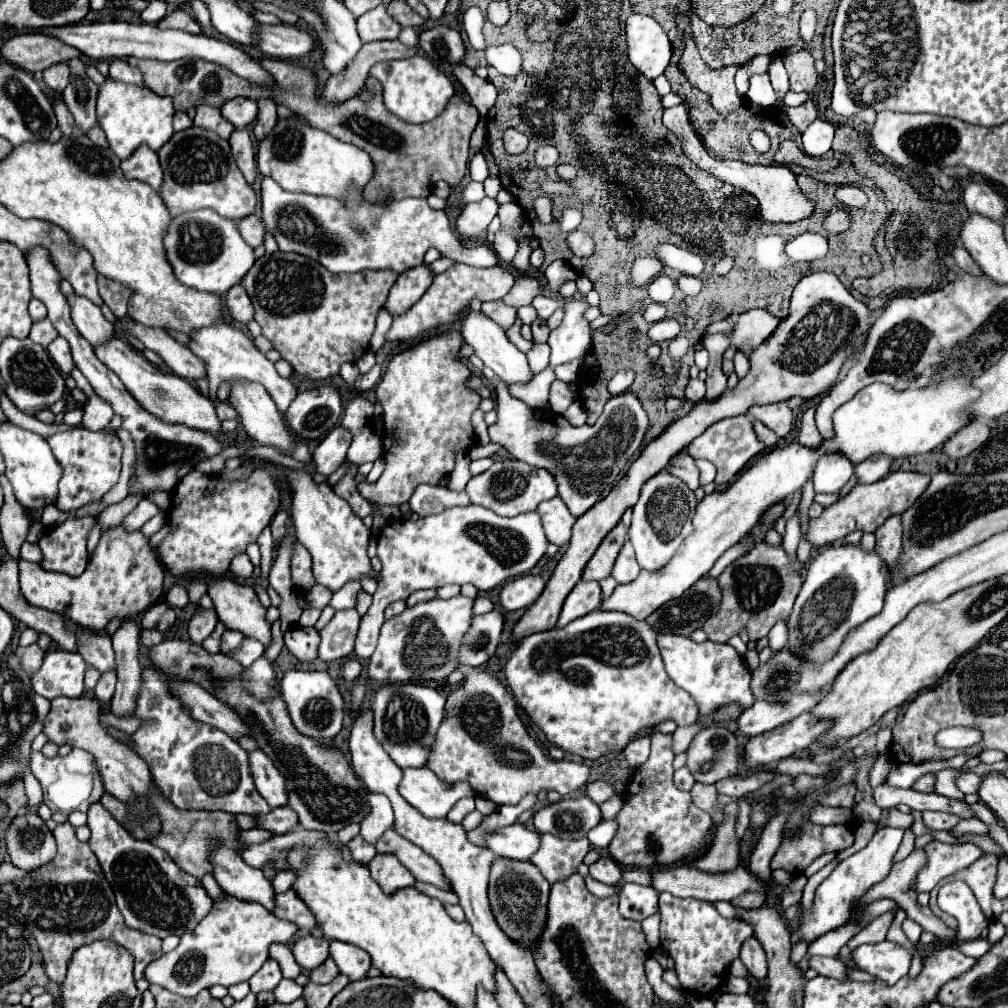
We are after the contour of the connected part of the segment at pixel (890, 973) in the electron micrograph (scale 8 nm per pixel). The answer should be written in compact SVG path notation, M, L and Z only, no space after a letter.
M887 939L881 943L861 945L851 951L851 955L857 969L867 971L869 975L879 977L891 985L907 975L911 965L911 953L905 947Z

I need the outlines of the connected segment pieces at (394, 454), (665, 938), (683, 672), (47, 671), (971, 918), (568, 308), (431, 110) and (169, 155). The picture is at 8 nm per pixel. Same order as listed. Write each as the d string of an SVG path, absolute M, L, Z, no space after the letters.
M445 329L421 343L395 355L377 385L377 399L383 405L383 447L385 471L375 483L359 483L359 493L379 505L407 503L417 485L437 481L455 467L455 451L471 449L473 425L471 415L479 407L481 397L465 385L471 371L455 361L463 339L457 329Z
M659 893L659 913L661 913L661 947L675 959L677 977L689 993L713 995L719 985L727 979L727 971L733 959L739 957L741 945L755 937L749 923L741 919L725 919L719 915L713 903L701 899L679 899L671 893Z
M659 633L657 645L661 649L665 671L675 681L675 685L689 691L695 697L701 715L709 715L717 707L729 703L741 703L741 707L745 709L755 703L755 697L749 687L751 671L745 667L743 657L731 645L713 641L695 643L689 637L673 633Z
M51 651L43 657L39 671L31 675L33 691L45 699L55 697L79 697L83 695L83 675L87 663L79 653Z
M951 881L940 888L937 903L942 911L959 921L957 941L979 939L981 931L987 929L989 921L979 909L971 889L963 881Z
M583 299L563 301L565 319L563 323L551 331L549 347L551 347L551 365L569 363L579 359L591 347L591 331L589 321L583 319L583 311L589 307Z
M421 55L373 65L369 75L383 85L385 107L407 123L427 123L439 117L445 111L449 99L455 95L455 87L451 79L445 73L441 73L427 57Z
M191 125L189 129L175 133L157 153L163 169L163 185L159 195L173 217L205 207L215 209L221 217L233 221L253 213L257 205L255 191L237 169L229 141L221 139L215 131Z

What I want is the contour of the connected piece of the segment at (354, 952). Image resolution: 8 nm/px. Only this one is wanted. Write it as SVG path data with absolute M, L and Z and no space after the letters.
M333 941L329 945L329 953L335 959L339 973L347 975L349 981L359 981L367 977L371 969L371 957L363 949L341 943L341 941Z

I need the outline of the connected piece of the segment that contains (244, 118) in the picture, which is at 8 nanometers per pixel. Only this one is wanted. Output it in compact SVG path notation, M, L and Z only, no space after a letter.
M243 97L231 99L221 107L221 115L235 127L245 127L257 117L257 101Z

